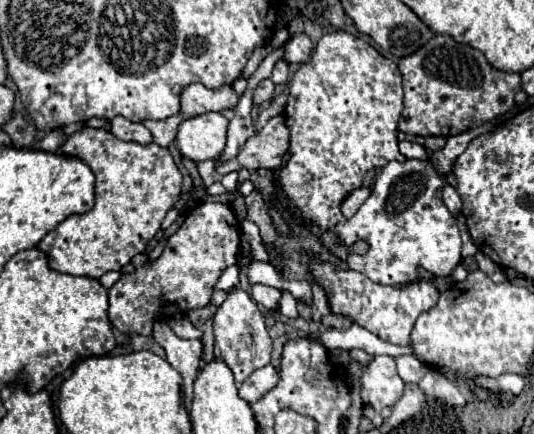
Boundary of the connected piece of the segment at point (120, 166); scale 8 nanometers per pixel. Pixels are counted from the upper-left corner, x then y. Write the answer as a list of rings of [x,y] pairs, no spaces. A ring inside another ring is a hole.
[[[89,126],[67,136],[65,142],[57,148],[57,154],[79,158],[91,168],[91,172],[95,174],[95,206],[89,212],[73,214],[65,218],[55,230],[45,234],[35,248],[47,256],[51,270],[61,274],[87,276],[87,278],[99,280],[105,272],[121,270],[123,266],[131,262],[133,256],[145,252],[149,240],[159,232],[165,214],[173,208],[173,204],[177,202],[181,194],[183,174],[179,172],[167,148],[155,142],[147,146],[137,142],[125,142],[125,140],[119,140],[113,132],[107,132],[101,128],[89,128]]]

